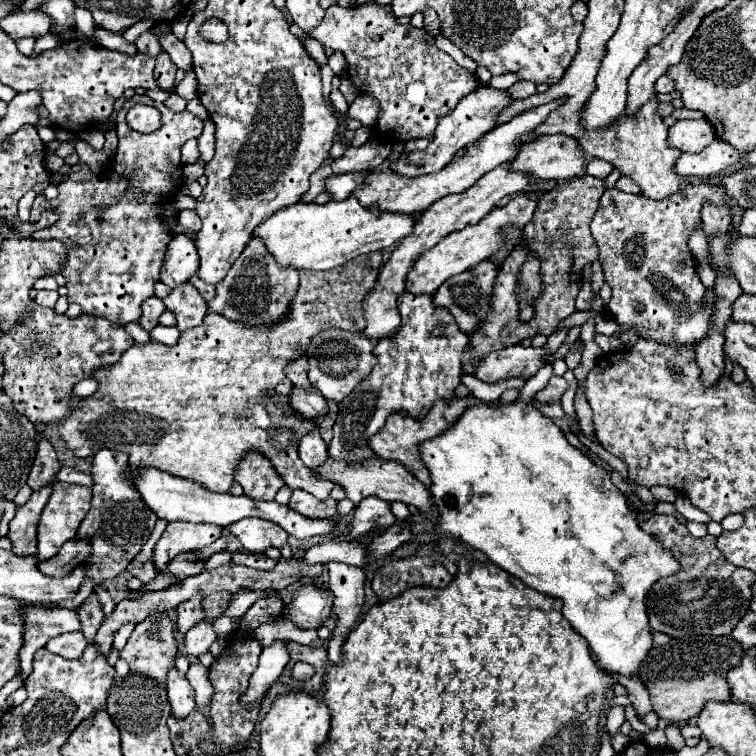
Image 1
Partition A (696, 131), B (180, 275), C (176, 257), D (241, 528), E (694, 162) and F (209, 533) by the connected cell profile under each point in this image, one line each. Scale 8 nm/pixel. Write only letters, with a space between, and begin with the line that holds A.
A
B C
D
E
F

